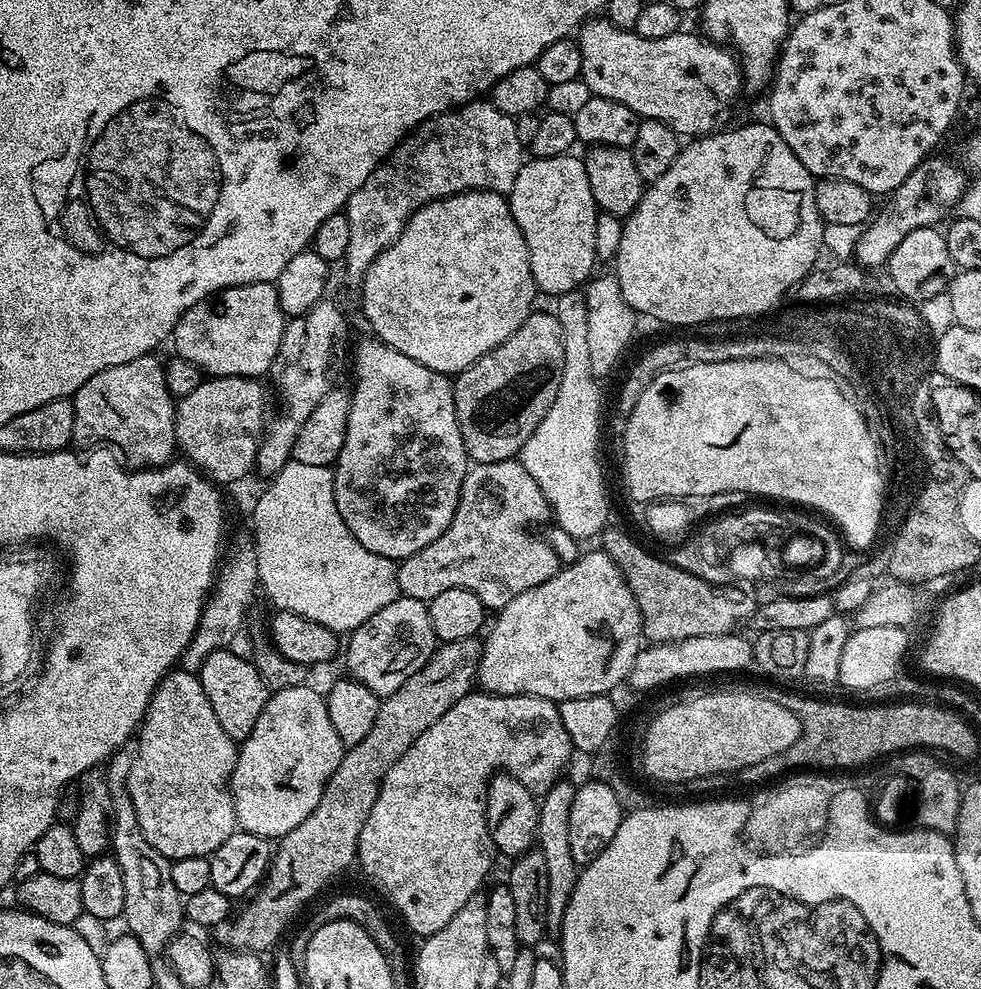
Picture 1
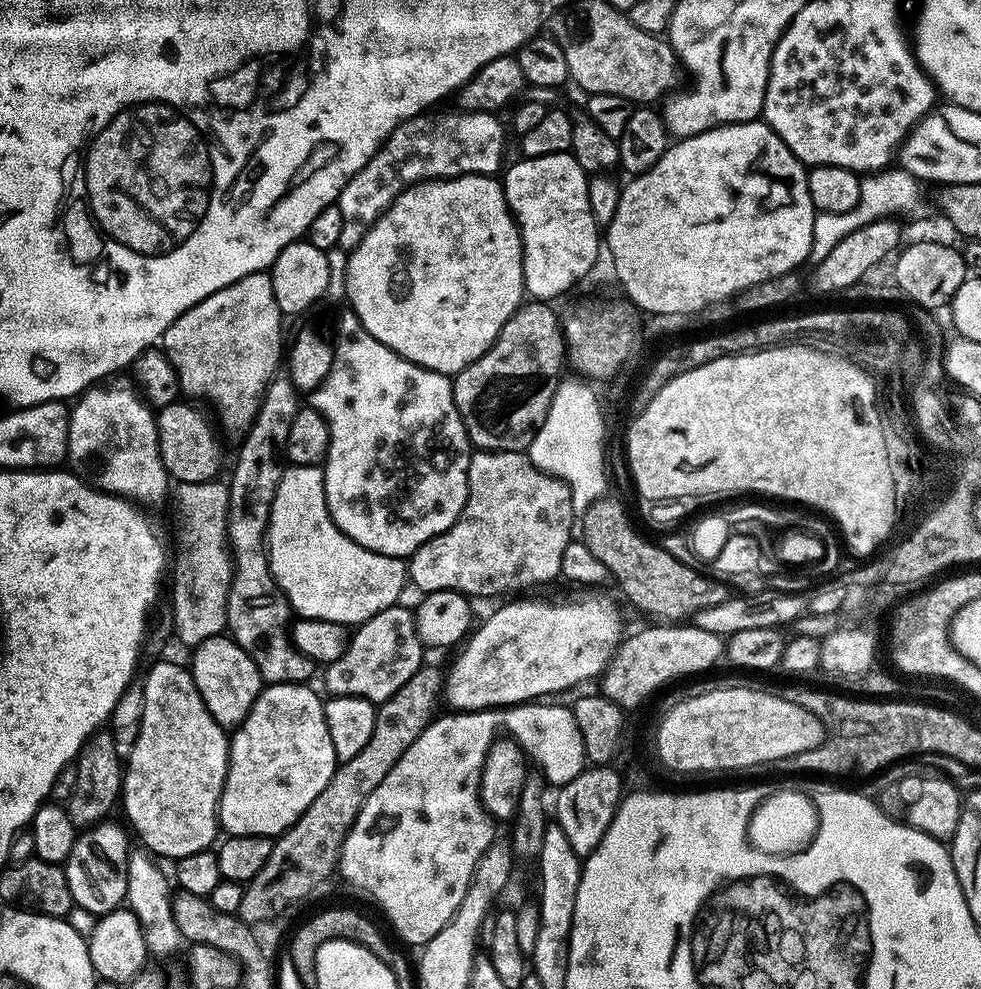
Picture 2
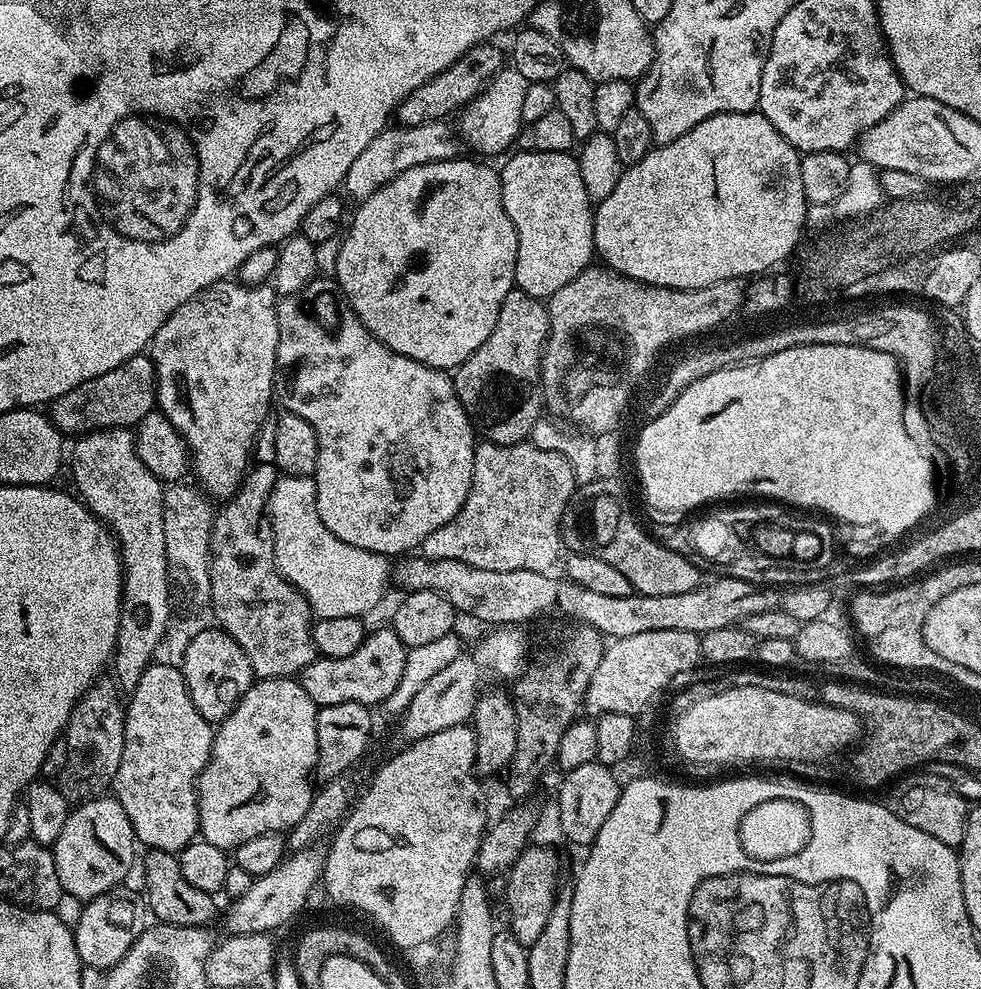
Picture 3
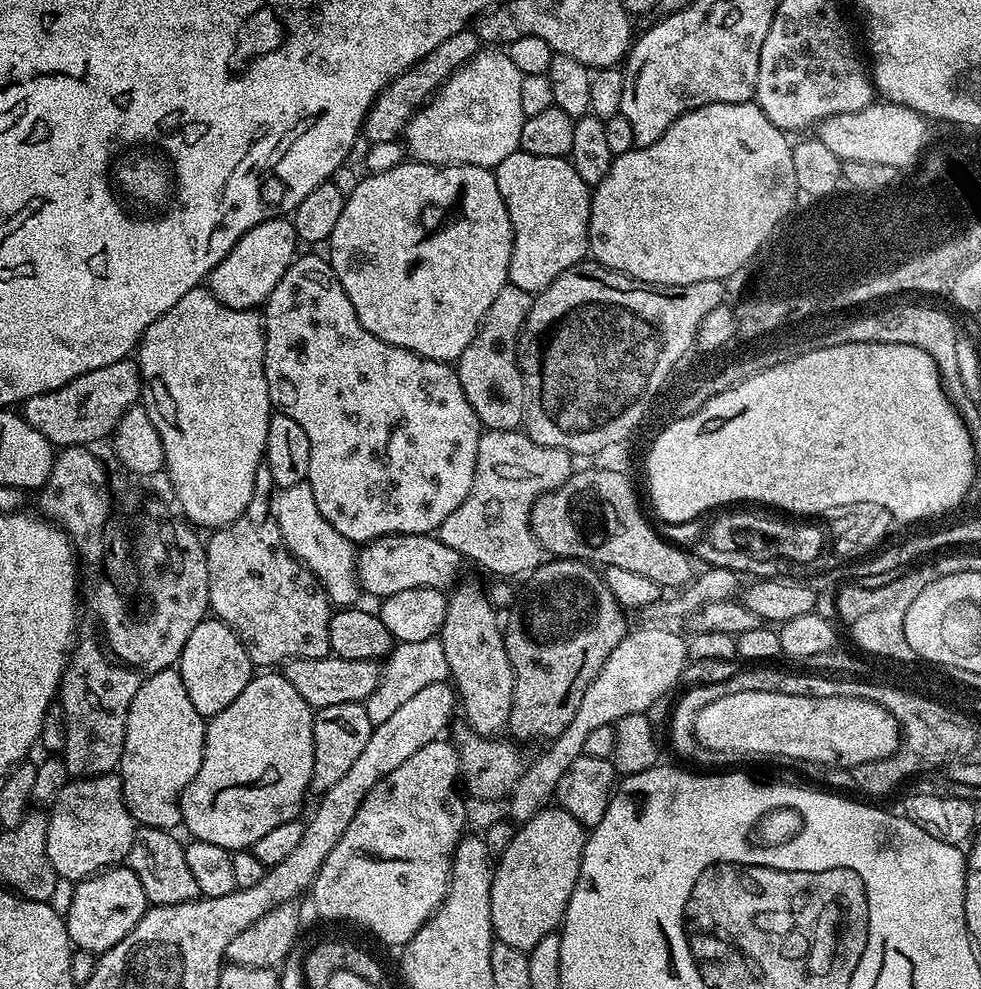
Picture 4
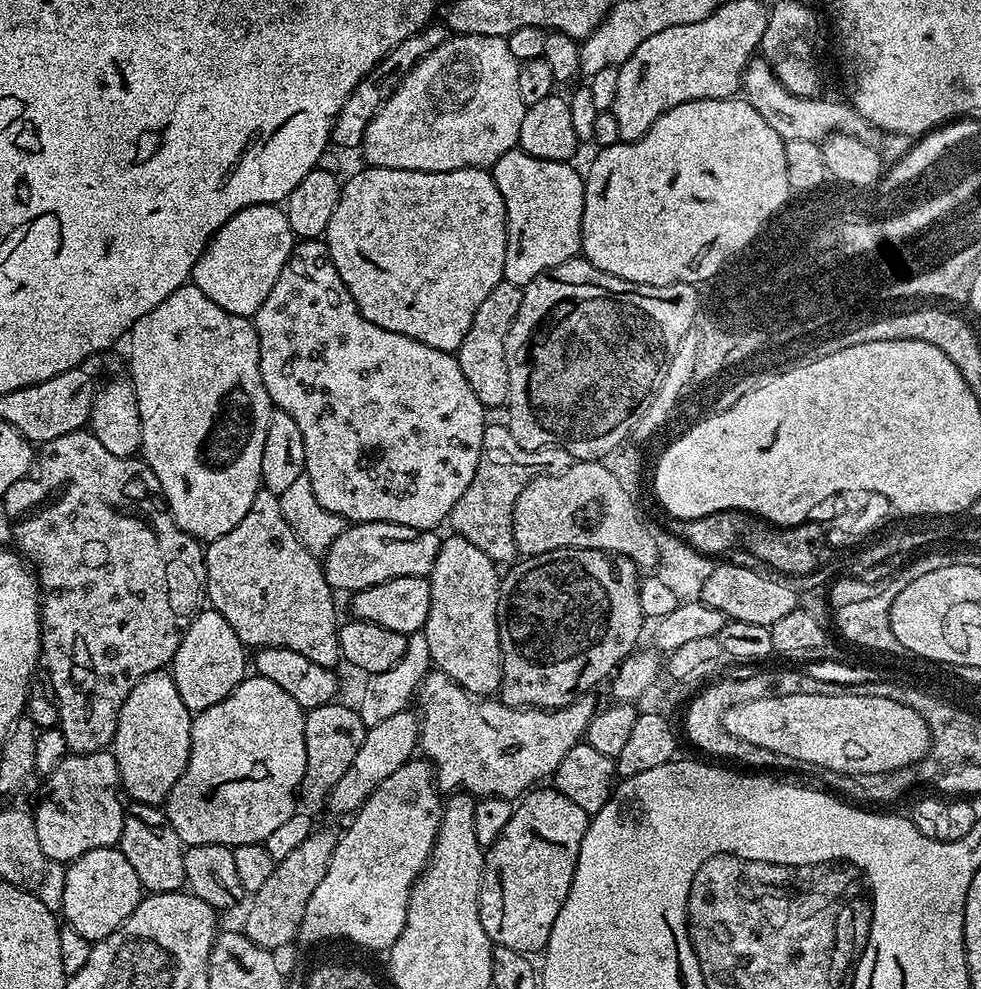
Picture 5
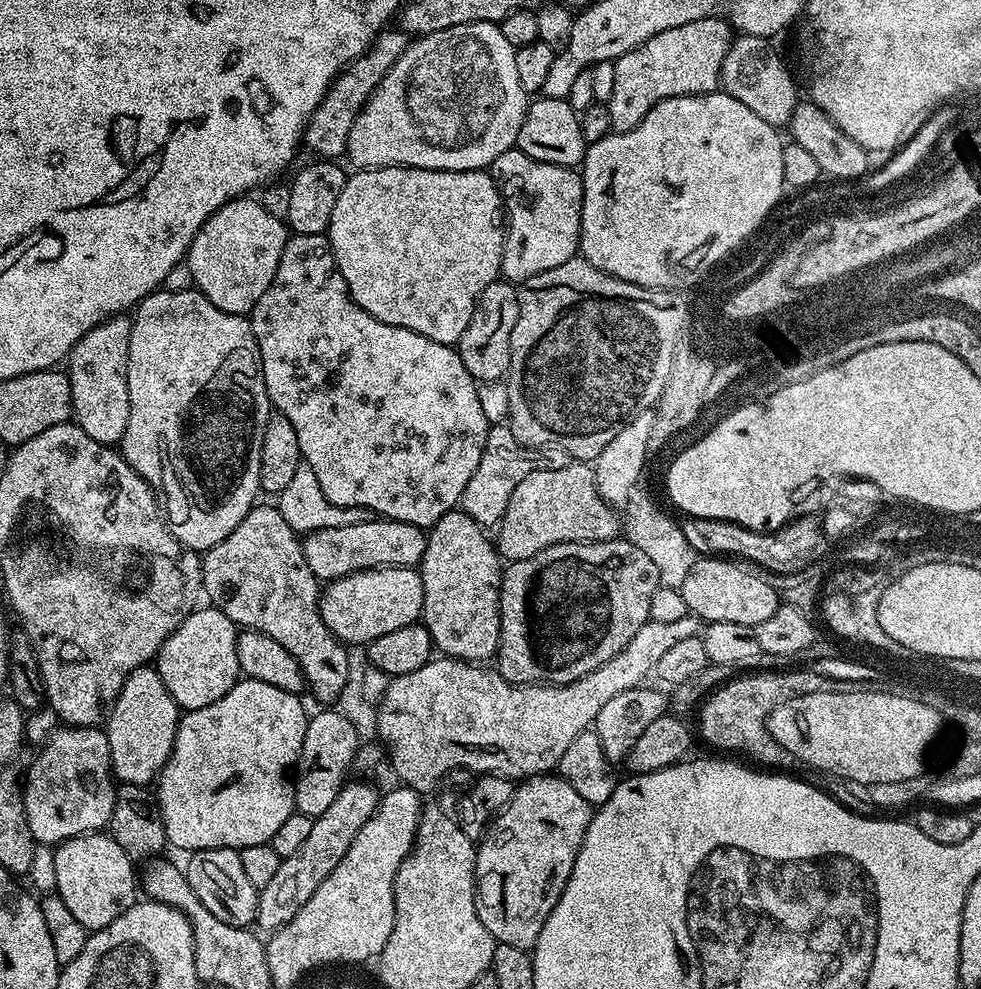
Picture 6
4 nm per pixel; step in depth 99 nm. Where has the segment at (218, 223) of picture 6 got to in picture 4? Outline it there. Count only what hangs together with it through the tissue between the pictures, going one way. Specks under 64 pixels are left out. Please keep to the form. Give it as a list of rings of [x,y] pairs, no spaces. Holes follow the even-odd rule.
[[[276,217],[259,223],[238,240],[230,254],[211,272],[208,289],[212,296],[230,309],[257,309],[267,301],[274,286],[281,281],[282,274],[295,260],[296,247],[296,231],[289,217]]]

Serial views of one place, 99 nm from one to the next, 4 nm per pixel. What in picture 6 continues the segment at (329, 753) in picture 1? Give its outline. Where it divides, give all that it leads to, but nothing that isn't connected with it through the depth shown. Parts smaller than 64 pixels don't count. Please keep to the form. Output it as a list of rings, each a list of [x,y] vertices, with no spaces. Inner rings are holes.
[[[241,678],[218,702],[181,715],[170,758],[154,784],[166,838],[171,847],[185,848],[185,853],[201,848],[235,848],[267,844],[278,826],[296,811],[294,769],[300,759],[309,713],[304,713],[301,697],[278,690],[266,682]]]

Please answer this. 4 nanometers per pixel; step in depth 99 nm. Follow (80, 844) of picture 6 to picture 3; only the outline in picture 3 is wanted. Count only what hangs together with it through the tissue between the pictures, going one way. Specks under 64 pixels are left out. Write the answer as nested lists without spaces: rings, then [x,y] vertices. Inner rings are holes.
[[[117,886],[85,903],[82,918],[78,918],[74,929],[81,965],[101,970],[110,969],[128,953],[130,946],[134,946],[146,927],[146,904],[141,893],[137,892],[131,892],[128,886]]]

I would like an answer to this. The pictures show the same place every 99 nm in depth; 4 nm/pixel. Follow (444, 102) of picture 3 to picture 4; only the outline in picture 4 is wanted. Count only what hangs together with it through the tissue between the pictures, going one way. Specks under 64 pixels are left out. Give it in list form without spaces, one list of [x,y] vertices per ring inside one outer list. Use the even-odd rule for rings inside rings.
[[[475,31],[459,32],[446,38],[446,42],[442,42],[442,46],[438,46],[438,50],[426,54],[426,58],[422,58],[417,64],[410,66],[399,78],[391,80],[378,94],[378,98],[372,103],[366,114],[362,129],[363,139],[365,141],[368,139],[369,145],[390,142],[391,140],[399,141],[413,114],[419,108],[424,107],[435,96],[440,85],[445,84],[448,77],[481,51],[481,48],[482,41]]]

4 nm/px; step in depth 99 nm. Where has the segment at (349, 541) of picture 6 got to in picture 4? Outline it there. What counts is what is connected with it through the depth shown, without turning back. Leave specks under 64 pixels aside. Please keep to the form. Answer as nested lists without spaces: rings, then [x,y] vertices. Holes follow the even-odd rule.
[[[395,532],[389,536],[379,536],[376,540],[369,540],[356,554],[356,578],[360,581],[360,587],[365,593],[383,598],[402,594],[402,590],[414,590],[415,588],[438,588],[448,590],[457,583],[456,575],[460,572],[462,558],[458,550],[450,550],[446,542],[442,542],[436,534],[402,534]]]

